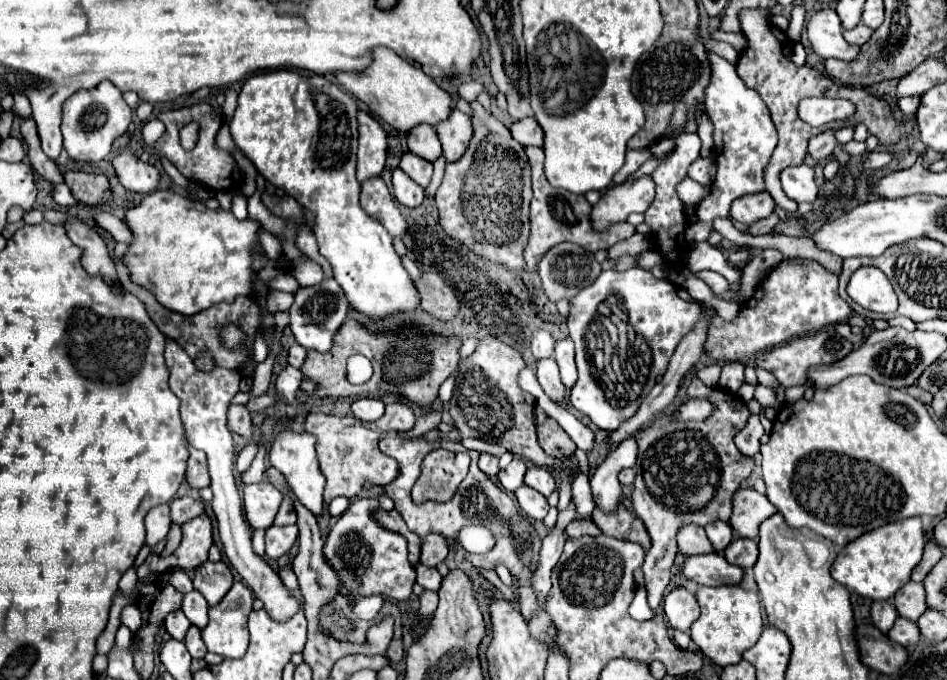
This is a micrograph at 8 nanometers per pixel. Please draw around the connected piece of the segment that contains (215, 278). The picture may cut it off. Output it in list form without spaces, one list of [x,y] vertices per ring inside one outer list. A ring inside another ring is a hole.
[[[154,191],[144,195],[140,205],[126,211],[124,223],[130,227],[132,239],[128,241],[128,251],[120,257],[120,261],[128,269],[130,279],[148,289],[166,309],[180,315],[196,315],[216,303],[230,303],[238,295],[250,295],[254,275],[250,249],[260,227],[256,221],[238,221],[228,211],[216,213],[198,203],[188,203],[186,197],[174,191]]]

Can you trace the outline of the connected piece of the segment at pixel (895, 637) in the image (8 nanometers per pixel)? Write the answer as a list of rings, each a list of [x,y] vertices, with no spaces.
[[[898,617],[894,627],[888,631],[888,637],[894,641],[894,643],[900,643],[904,647],[908,645],[916,645],[918,643],[918,637],[920,637],[920,629],[914,621],[910,619],[904,619],[904,617]]]

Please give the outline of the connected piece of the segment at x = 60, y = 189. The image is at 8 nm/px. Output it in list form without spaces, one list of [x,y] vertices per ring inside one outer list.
[[[65,183],[54,186],[52,192],[52,197],[58,205],[62,205],[62,207],[74,207],[74,205],[78,205],[78,201],[70,195],[70,189]]]

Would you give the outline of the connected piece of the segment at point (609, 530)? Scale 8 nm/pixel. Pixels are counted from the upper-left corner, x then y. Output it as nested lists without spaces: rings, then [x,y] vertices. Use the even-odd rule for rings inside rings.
[[[622,503],[618,507],[618,511],[612,511],[612,513],[604,513],[602,509],[596,507],[592,511],[592,519],[602,529],[604,535],[614,537],[614,539],[622,539],[622,541],[634,541],[634,543],[642,545],[644,551],[650,549],[650,537],[648,537],[646,527]]]

